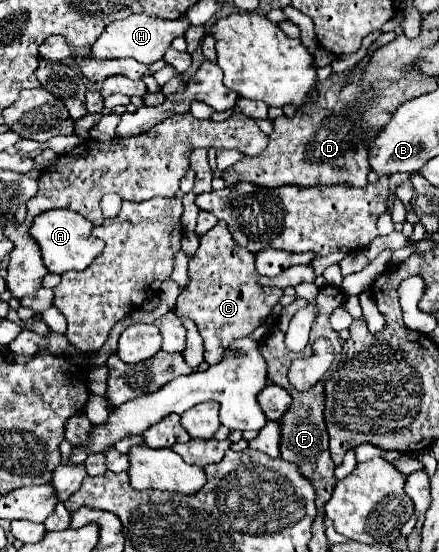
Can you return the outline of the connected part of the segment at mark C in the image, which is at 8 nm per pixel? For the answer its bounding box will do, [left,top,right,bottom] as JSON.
[176,221,284,365]

